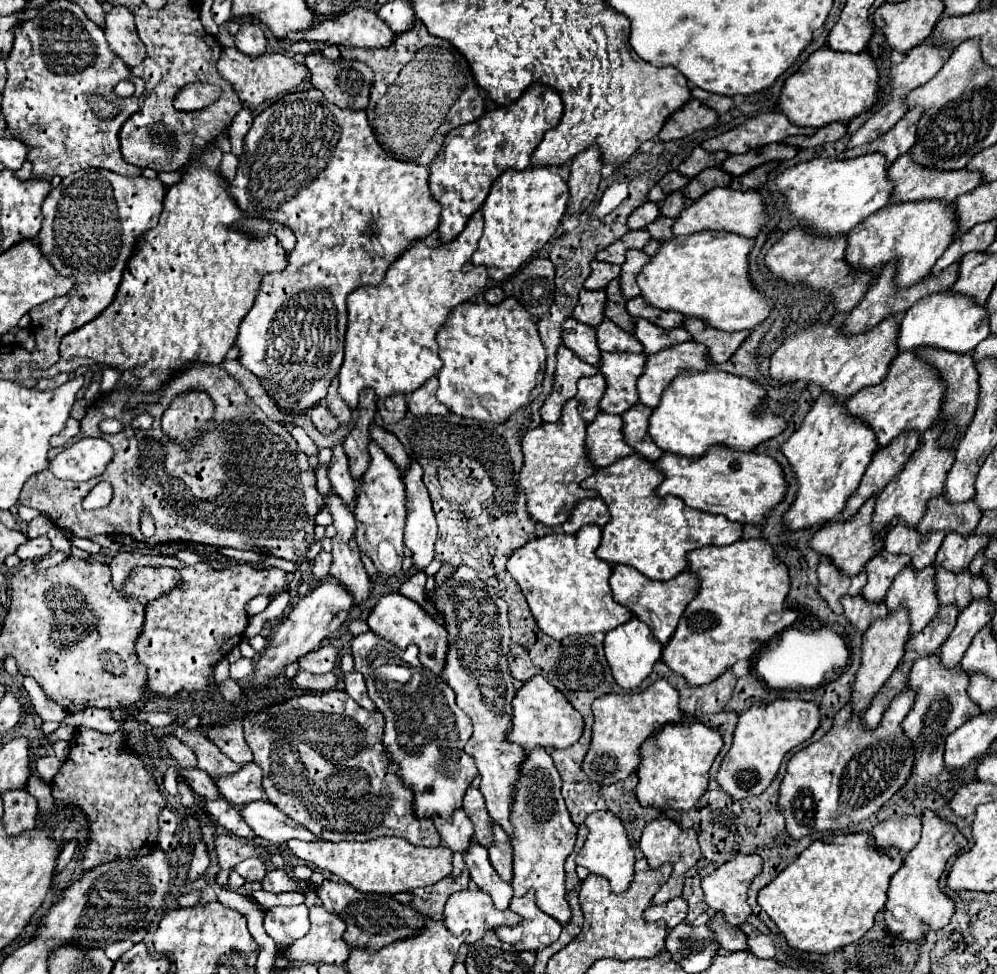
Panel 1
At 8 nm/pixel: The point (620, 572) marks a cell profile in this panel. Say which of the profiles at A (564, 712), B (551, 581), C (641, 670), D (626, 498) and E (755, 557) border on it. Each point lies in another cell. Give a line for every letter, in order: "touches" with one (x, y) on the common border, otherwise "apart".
A: apart
B: touches (613, 594)
C: touches (650, 629)
D: touches (647, 576)
E: touches (687, 604)

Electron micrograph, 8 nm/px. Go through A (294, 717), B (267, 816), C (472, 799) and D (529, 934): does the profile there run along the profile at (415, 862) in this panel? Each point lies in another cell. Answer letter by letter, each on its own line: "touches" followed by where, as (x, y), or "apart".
A: touches (381, 836)
B: touches (300, 840)
C: apart
D: apart

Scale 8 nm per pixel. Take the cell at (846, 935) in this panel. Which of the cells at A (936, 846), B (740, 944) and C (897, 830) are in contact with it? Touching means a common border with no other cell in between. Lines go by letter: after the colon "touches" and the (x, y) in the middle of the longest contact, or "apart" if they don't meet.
A: touches (888, 882)
B: apart
C: touches (888, 847)

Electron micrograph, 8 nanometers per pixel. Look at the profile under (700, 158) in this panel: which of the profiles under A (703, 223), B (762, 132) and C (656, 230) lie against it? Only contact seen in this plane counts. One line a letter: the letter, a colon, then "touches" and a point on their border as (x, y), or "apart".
A: apart
B: touches (706, 149)
C: apart

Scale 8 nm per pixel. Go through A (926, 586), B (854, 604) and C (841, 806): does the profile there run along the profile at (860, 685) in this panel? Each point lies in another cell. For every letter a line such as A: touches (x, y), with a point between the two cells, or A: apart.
A: touches (907, 615)
B: touches (874, 621)
C: touches (854, 709)

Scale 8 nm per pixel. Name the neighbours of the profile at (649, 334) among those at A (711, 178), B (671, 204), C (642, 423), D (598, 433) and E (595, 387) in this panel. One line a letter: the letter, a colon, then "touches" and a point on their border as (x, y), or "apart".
A: apart
B: apart
C: apart
D: apart
E: apart

